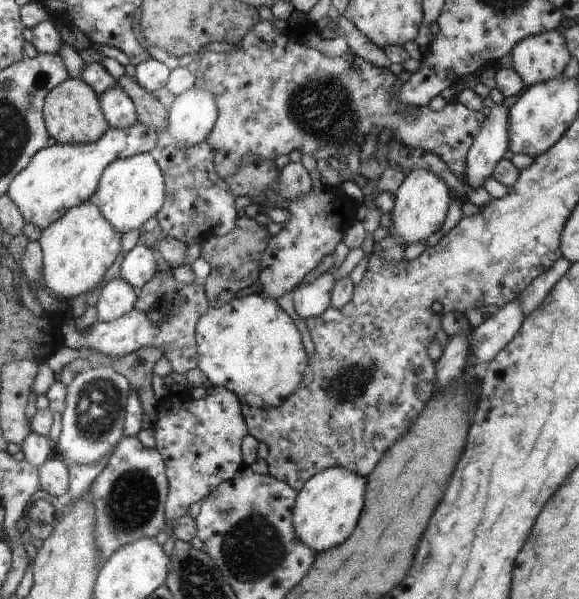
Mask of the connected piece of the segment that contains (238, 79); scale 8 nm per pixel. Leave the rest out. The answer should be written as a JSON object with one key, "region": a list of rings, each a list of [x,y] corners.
{"region":[[[259,20],[255,22],[253,26],[250,26],[249,32],[245,34],[237,45],[232,48],[209,48],[207,51],[203,51],[203,54],[199,55],[199,59],[200,63],[194,74],[194,84],[202,89],[207,89],[212,93],[218,112],[212,132],[207,135],[206,142],[211,146],[211,150],[215,153],[215,156],[213,157],[215,172],[223,180],[226,180],[226,182],[228,178],[231,178],[242,168],[244,159],[267,159],[275,161],[279,155],[287,156],[288,154],[291,154],[293,150],[297,150],[297,152],[301,152],[301,154],[309,154],[309,156],[313,156],[315,160],[318,158],[325,158],[330,161],[335,159],[346,160],[349,154],[360,152],[360,147],[362,147],[365,142],[365,136],[371,134],[371,132],[378,132],[378,136],[380,132],[387,129],[391,130],[392,138],[401,141],[407,148],[423,149],[423,152],[434,154],[437,158],[440,158],[447,164],[449,170],[455,174],[455,176],[463,178],[466,170],[466,158],[469,156],[470,149],[473,148],[474,138],[478,136],[479,131],[483,126],[483,120],[485,120],[485,116],[483,116],[481,111],[472,111],[470,108],[463,106],[463,103],[460,103],[459,101],[447,103],[443,107],[443,110],[440,111],[431,110],[431,107],[429,106],[403,107],[400,109],[393,102],[394,96],[400,90],[400,86],[402,85],[399,77],[397,77],[395,73],[392,73],[387,68],[381,70],[381,68],[369,64],[368,61],[365,62],[362,57],[355,56],[355,53],[351,52],[351,50],[349,50],[345,56],[340,55],[336,58],[327,57],[319,50],[309,47],[303,41],[297,42],[297,40],[293,40],[291,36],[281,34],[280,31],[277,31],[277,28],[271,21]]]}

